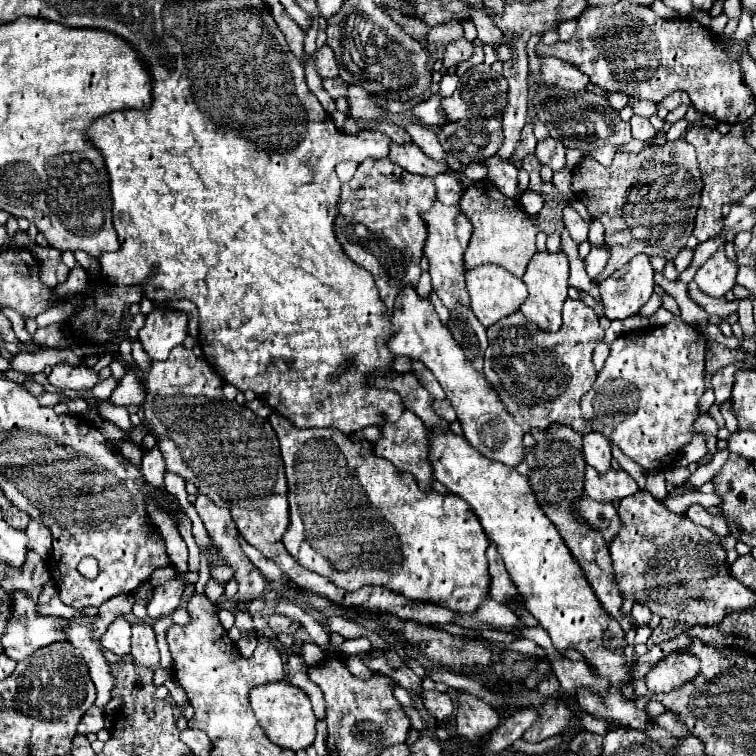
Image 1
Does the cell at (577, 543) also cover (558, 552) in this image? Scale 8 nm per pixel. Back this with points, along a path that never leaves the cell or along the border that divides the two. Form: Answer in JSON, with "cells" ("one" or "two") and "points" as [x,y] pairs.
{"cells":"two","points":[[537,502],[545,516],[556,526],[558,533],[560,533],[564,543],[572,552],[577,564],[584,570],[586,579],[588,579],[596,595]]}

